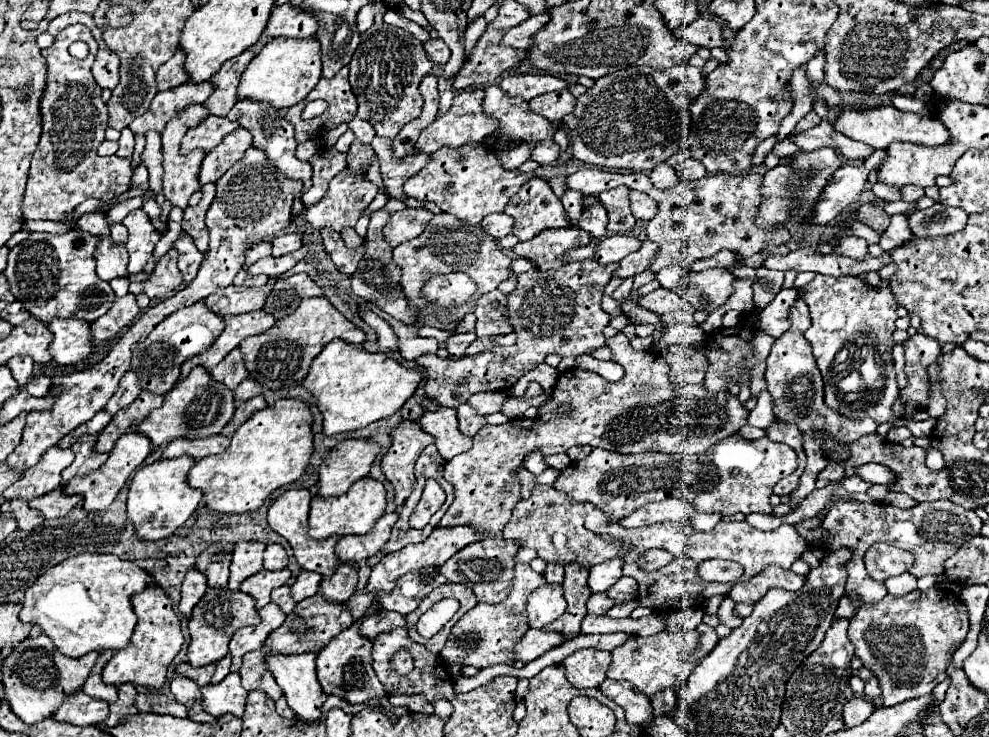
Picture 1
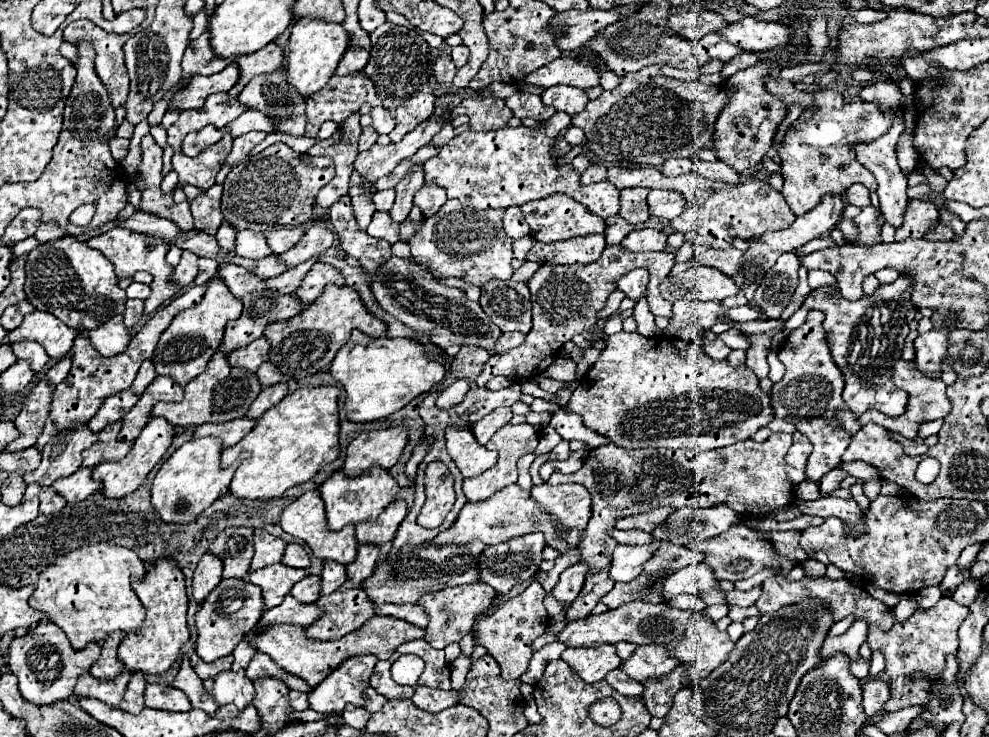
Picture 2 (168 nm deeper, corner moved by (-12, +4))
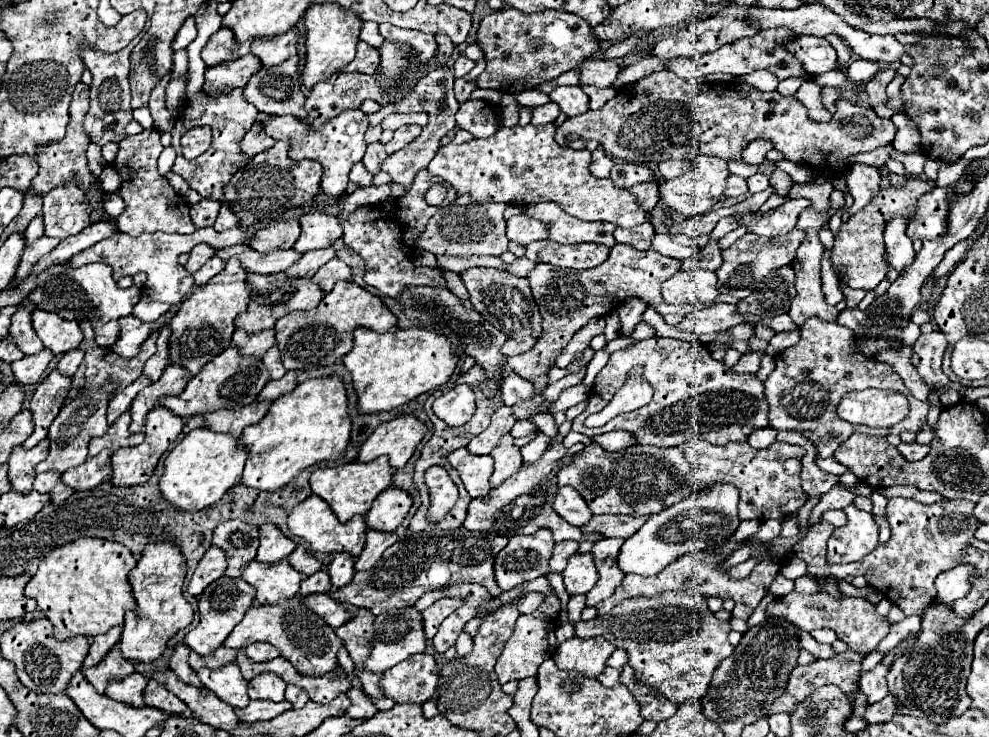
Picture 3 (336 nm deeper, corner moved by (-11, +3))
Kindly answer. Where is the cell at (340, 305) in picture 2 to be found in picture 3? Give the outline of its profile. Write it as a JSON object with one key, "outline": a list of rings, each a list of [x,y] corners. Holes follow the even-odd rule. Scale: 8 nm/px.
{"outline":[[[338,281],[336,287],[324,295],[324,299],[316,309],[288,313],[278,319],[274,329],[276,329],[276,343],[280,347],[284,367],[296,371],[308,371],[320,365],[336,363],[352,349],[354,345],[352,331],[356,327],[366,327],[376,333],[384,333],[396,327],[396,317],[382,303],[380,297],[362,289],[354,281]]]}

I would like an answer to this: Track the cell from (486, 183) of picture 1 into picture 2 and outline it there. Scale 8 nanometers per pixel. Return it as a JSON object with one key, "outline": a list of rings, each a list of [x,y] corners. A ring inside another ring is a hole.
{"outline":[[[557,112],[545,122],[545,128],[503,128],[489,132],[467,130],[447,142],[439,154],[423,164],[425,184],[437,184],[447,190],[447,198],[457,198],[461,204],[475,210],[509,208],[525,202],[547,198],[555,192],[563,192],[569,198],[587,206],[593,214],[607,218],[619,212],[619,190],[611,182],[599,182],[591,186],[579,184],[579,174],[571,164],[555,164],[557,156],[551,152],[553,138],[559,130],[571,124],[571,116]]]}

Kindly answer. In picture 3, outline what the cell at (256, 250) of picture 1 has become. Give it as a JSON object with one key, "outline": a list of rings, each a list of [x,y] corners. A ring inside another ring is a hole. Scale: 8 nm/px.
{"outline":[[[212,227],[206,229],[196,229],[192,235],[176,235],[176,233],[154,233],[154,235],[140,235],[140,237],[132,237],[128,233],[118,233],[116,237],[108,237],[96,245],[92,245],[90,249],[84,249],[84,253],[78,253],[74,257],[70,257],[68,265],[72,267],[80,267],[80,265],[88,265],[88,263],[106,263],[112,267],[112,277],[118,281],[120,277],[126,275],[136,275],[138,271],[144,271],[148,275],[144,287],[142,287],[142,299],[136,303],[132,315],[138,317],[144,323],[152,323],[158,317],[162,317],[170,305],[176,305],[184,299],[184,295],[192,289],[192,275],[186,273],[186,269],[178,263],[178,255],[182,253],[190,253],[190,249],[198,243],[212,243],[218,249],[222,247],[230,247],[230,245],[238,245],[238,243],[246,243],[248,237],[244,233],[242,227],[234,227],[228,231],[214,231]]]}

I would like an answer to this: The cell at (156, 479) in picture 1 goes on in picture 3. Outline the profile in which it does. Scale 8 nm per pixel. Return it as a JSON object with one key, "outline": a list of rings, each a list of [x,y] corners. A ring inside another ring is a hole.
{"outline":[[[208,427],[190,431],[168,455],[164,475],[160,479],[160,491],[172,505],[184,511],[200,511],[220,501],[220,497],[240,481],[248,449],[240,449],[240,439],[214,433]]]}

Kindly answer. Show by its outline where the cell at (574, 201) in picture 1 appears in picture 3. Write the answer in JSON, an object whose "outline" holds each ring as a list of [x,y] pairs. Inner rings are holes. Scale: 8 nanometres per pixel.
{"outline":[[[598,147],[596,151],[592,151],[592,165],[590,165],[590,171],[592,171],[594,177],[608,177],[612,165],[614,165],[612,157],[608,157],[602,147]]]}

